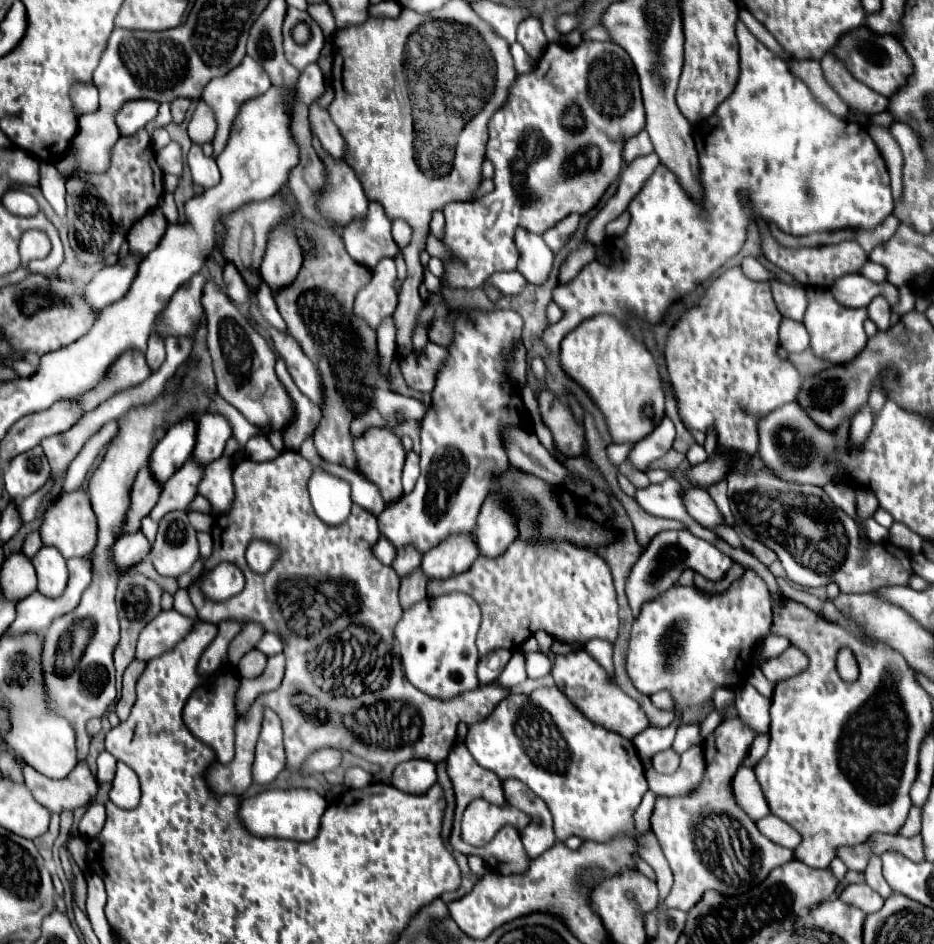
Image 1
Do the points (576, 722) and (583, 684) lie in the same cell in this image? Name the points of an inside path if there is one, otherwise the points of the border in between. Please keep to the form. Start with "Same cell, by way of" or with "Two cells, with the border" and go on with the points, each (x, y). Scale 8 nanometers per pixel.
Two cells, with the border (556, 687), (590, 721), (633, 741)

